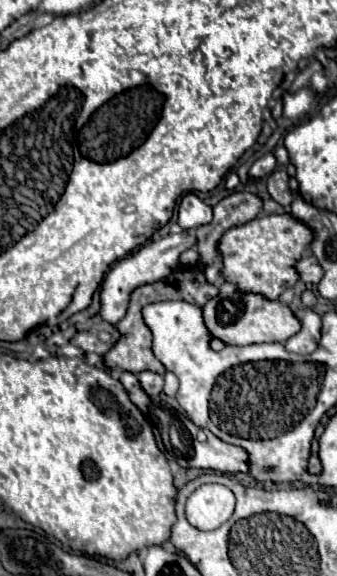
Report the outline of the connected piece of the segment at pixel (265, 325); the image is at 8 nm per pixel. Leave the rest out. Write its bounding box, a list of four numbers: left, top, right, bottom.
[203,283,301,345]

